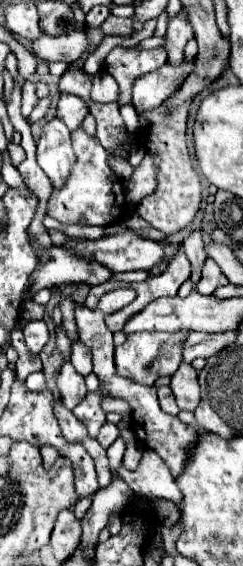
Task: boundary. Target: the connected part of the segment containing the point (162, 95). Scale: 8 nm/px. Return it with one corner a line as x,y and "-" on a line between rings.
181,62
181,66
169,66
149,72
135,80
133,86
133,108
143,114
143,110
157,108
169,94
173,94
187,74
193,70
193,62

